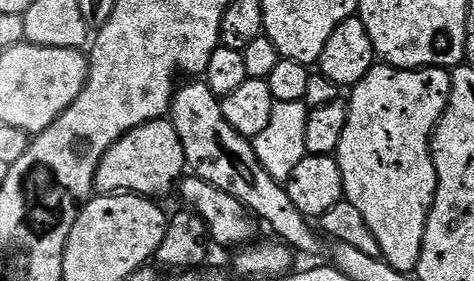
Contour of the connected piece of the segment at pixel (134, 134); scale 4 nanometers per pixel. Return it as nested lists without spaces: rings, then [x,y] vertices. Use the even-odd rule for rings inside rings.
[[[171,120],[148,121],[142,127],[131,129],[98,163],[96,189],[101,194],[136,193],[139,197],[161,199],[179,186],[186,173],[182,139],[174,131]]]

